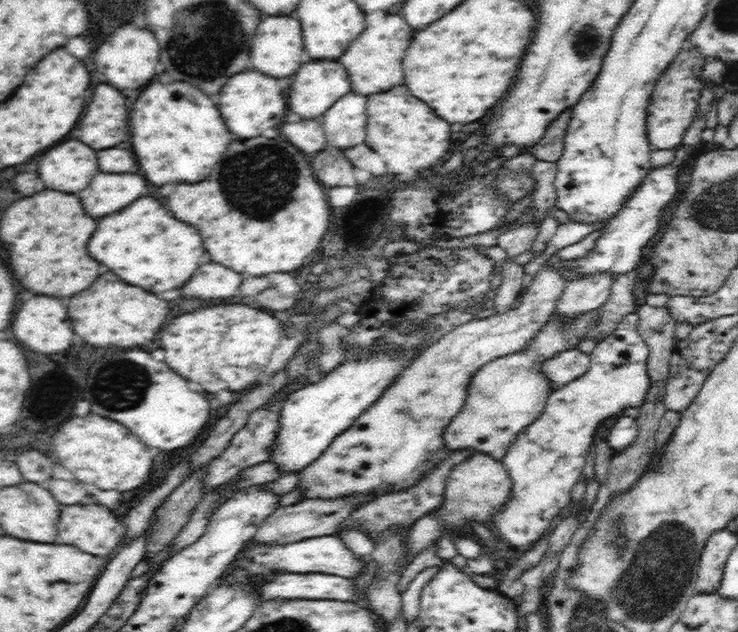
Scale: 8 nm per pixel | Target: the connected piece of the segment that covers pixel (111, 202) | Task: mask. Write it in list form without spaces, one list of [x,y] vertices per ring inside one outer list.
[[[106,174],[92,178],[90,186],[80,192],[80,200],[90,216],[108,216],[122,210],[140,196],[148,196],[150,186],[140,174]]]

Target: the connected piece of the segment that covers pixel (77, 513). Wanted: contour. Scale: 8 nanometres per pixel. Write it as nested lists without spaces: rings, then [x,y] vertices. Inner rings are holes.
[[[74,504],[74,506],[62,508],[62,516],[60,516],[60,522],[58,522],[58,536],[62,538],[64,544],[72,544],[72,546],[82,548],[84,552],[105,557],[118,550],[123,543],[125,534],[126,527],[122,520],[118,520],[118,516],[112,516],[110,512],[102,510],[100,506]]]

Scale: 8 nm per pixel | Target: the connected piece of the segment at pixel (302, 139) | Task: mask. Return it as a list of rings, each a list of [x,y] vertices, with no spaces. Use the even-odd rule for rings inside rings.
[[[320,118],[316,120],[300,120],[300,122],[286,122],[282,124],[282,134],[304,152],[318,152],[328,146],[324,136],[324,128]]]

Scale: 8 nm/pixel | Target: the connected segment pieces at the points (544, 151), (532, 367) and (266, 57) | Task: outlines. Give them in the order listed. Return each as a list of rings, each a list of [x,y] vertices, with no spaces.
[[[566,108],[548,125],[546,134],[532,148],[532,156],[535,159],[556,163],[562,156],[563,140],[569,125],[570,112],[570,108]]]
[[[598,309],[576,316],[570,326],[556,316],[555,312],[548,324],[528,343],[526,350],[485,364],[474,373],[467,388],[464,406],[445,429],[444,445],[451,451],[469,448],[474,453],[483,452],[501,461],[517,435],[544,412],[544,406],[554,391],[550,379],[540,369],[540,364],[566,350],[577,349],[579,342],[586,338],[586,334],[598,322]]]
[[[268,16],[264,18],[258,25],[258,30],[254,34],[254,40],[250,44],[250,60],[252,66],[268,76],[276,76],[276,78],[286,78],[292,76],[300,64],[304,64],[304,60],[308,58],[306,50],[304,50],[304,41],[302,40],[302,25],[292,18],[292,16]]]

